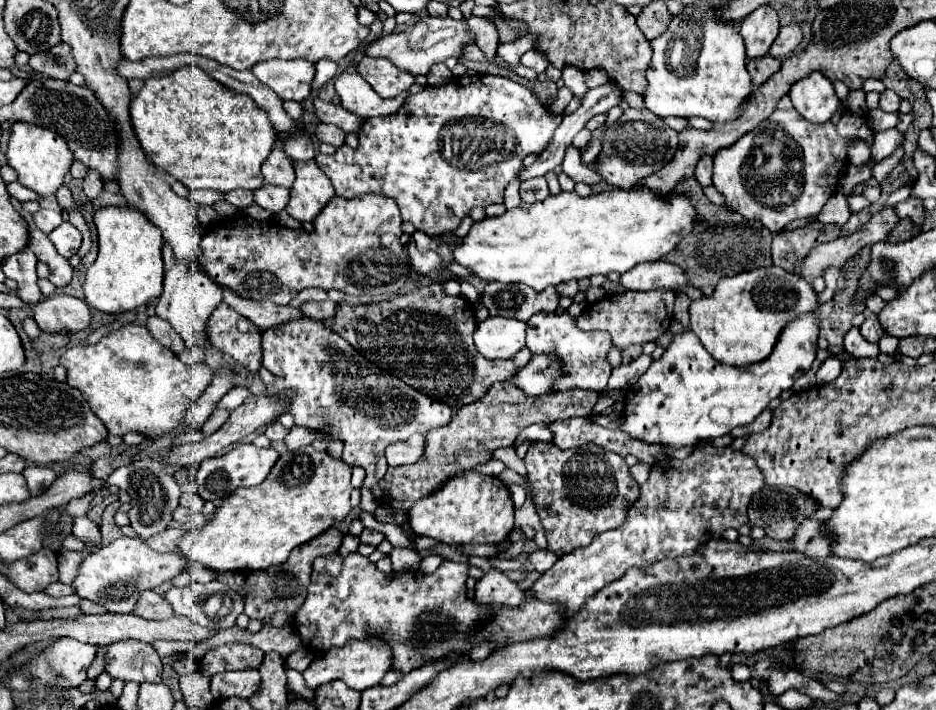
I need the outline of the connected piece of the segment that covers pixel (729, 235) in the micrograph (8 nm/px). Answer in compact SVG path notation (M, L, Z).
M695 177L683 179L673 189L673 195L689 197L693 193L693 189L699 189L699 199L691 197L691 203L697 211L697 225L671 253L661 257L661 261L669 261L669 263L675 263L677 267L681 267L685 271L689 283L695 285L697 289L701 289L703 295L711 295L715 285L723 277L731 277L731 275L737 275L741 271L773 265L773 261L771 261L773 233L765 225L761 225L757 221L747 221L745 217L741 217L735 211L713 205L703 195L703 189L701 189L701 185L697 183Z

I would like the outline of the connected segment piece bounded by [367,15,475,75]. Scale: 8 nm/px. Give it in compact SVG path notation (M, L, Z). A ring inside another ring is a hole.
M421 17L415 21L415 33L411 29L403 31L403 33L391 33L383 39L373 41L371 45L367 45L367 55L373 57L389 57L389 61L397 63L399 67L403 67L405 71L411 71L413 75L425 75L429 71L429 67L433 63L441 63L449 57L461 59L463 49L475 43L473 33L467 27L467 21L455 21L451 17Z

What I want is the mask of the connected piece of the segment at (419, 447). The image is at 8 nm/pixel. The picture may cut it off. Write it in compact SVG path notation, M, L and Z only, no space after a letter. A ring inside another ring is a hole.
M411 435L407 441L397 441L387 445L385 459L391 467L411 465L411 463L417 463L417 459L423 455L423 449L425 449L425 437Z

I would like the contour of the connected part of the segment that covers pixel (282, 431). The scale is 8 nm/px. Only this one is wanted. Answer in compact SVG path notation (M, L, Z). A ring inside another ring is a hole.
M275 421L275 423L271 423L271 425L265 427L265 435L267 435L271 441L283 441L287 433L289 433L289 431L287 431L279 421Z

